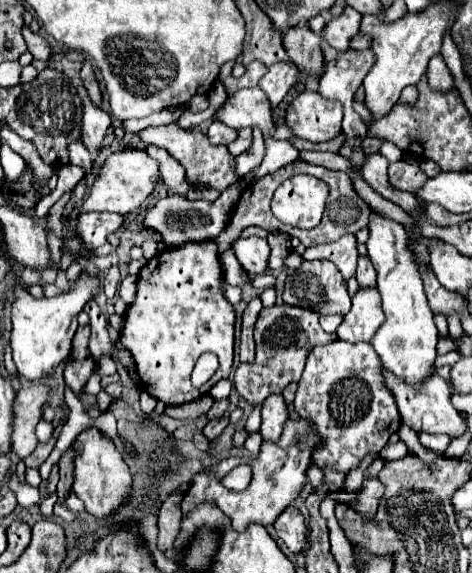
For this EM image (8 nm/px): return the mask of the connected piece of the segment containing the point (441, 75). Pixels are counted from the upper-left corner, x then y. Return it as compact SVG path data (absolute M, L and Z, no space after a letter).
M436 54L430 64L428 64L428 84L434 92L452 92L456 90L456 84L454 84L454 76L452 72L448 70L442 54Z

